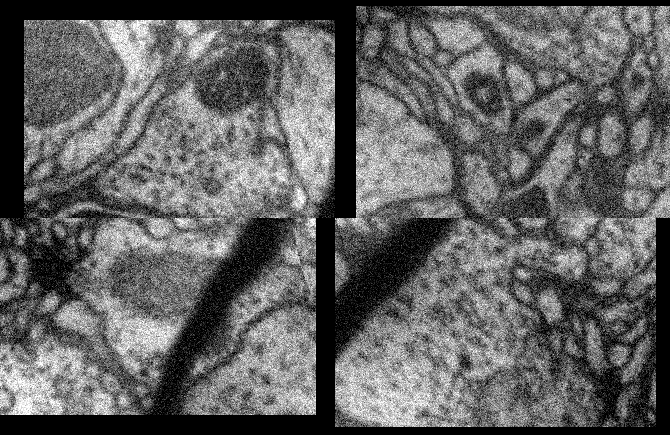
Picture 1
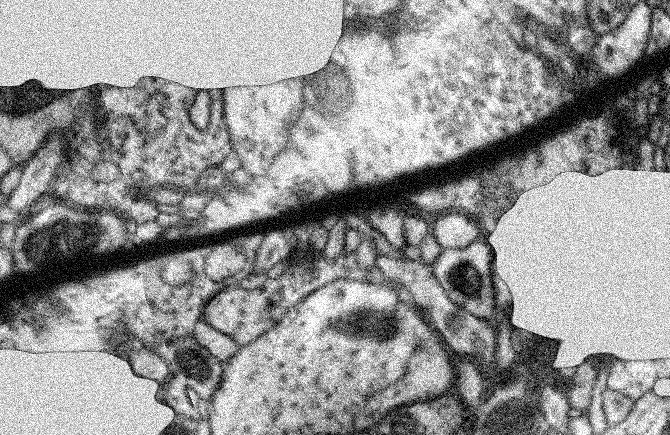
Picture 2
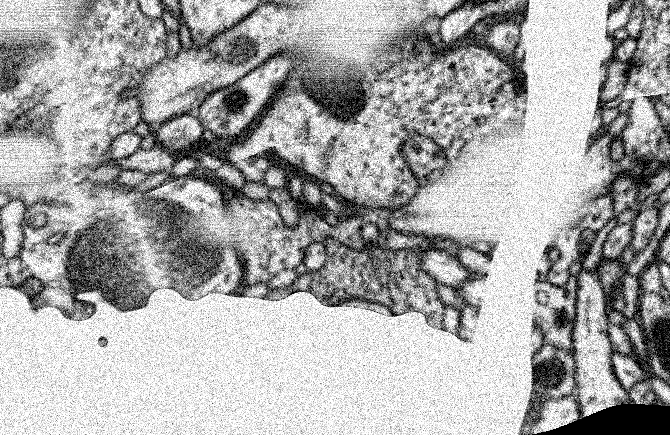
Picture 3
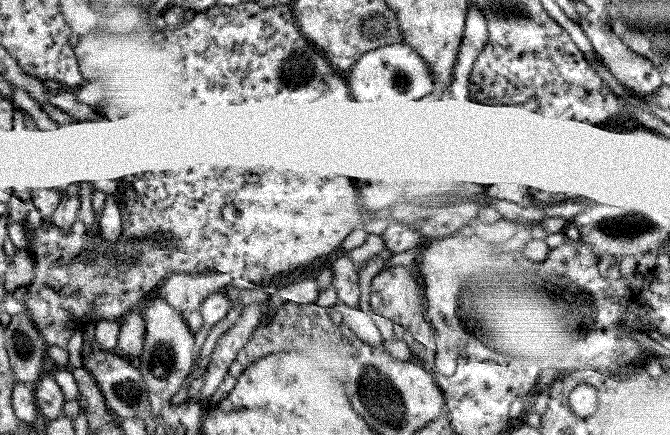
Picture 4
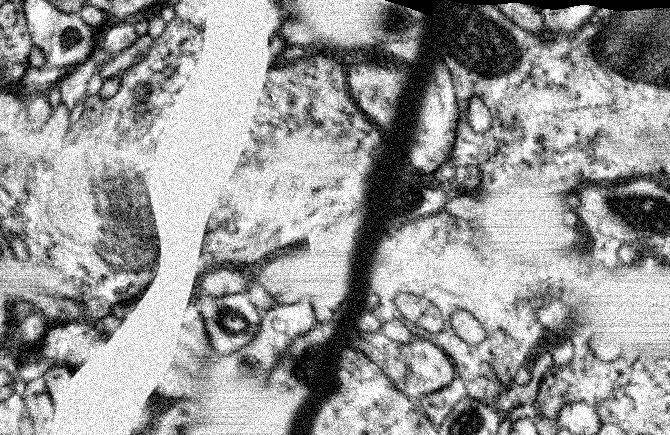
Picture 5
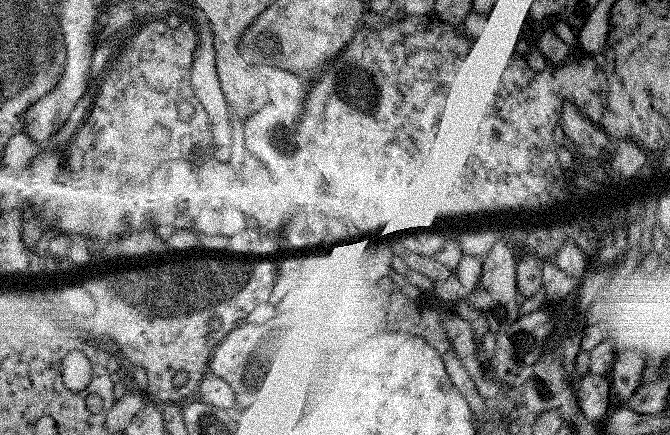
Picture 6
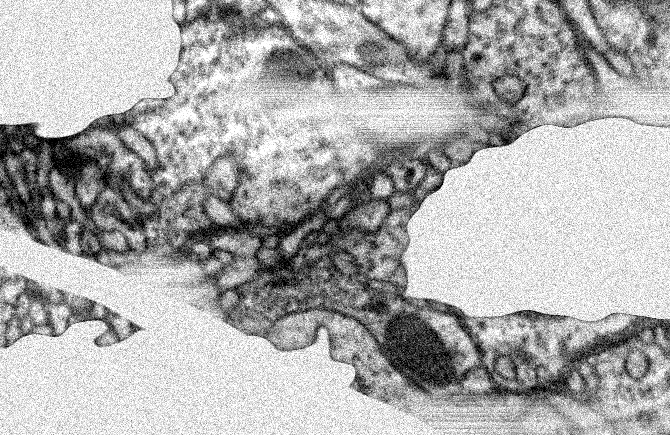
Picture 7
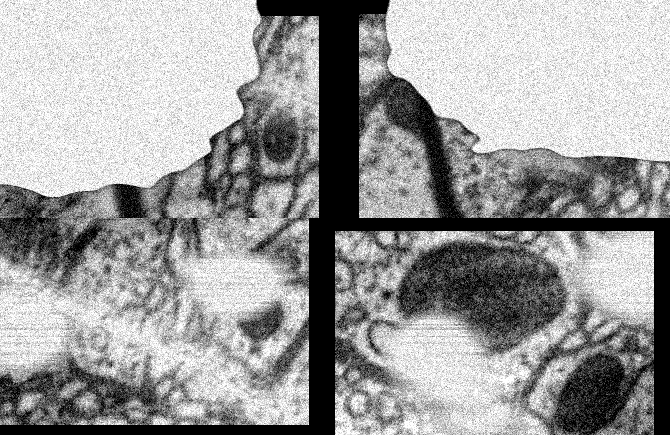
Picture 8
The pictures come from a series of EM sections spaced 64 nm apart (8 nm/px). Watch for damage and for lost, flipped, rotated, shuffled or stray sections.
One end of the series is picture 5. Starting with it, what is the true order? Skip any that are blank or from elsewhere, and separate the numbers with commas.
5, 2, 1, 4, 6, 8, 7, 3

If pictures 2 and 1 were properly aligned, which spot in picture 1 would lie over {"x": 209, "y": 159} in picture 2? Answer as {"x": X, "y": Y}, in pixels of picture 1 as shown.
{"x": 274, "y": 200}

